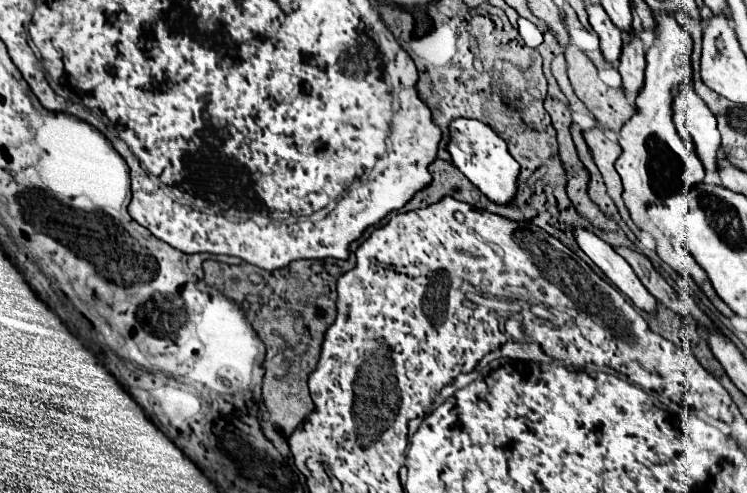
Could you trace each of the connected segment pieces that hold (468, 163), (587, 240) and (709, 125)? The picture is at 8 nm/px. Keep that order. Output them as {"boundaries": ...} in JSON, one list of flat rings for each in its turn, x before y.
{"boundaries":[[[455,119,451,123,451,143,449,153,453,157,455,167,493,203,511,205,517,195,517,177,519,163,509,155,505,141,491,131,489,125,477,119]],[[573,227,573,237,575,237,579,249,605,273,605,277,623,295,627,295,633,301,635,307,655,313,657,299,653,299,649,295,649,291,645,291,645,287,641,287,641,281,635,277,635,271,631,269,631,265,621,255,617,255,609,243,599,239,595,233,585,231,583,227]],[[691,83,681,85,673,95,673,117,685,123,691,133,697,153,701,153,701,163,709,171,717,171,717,153,721,137,717,131,715,115,709,111,705,101,695,93]]]}

